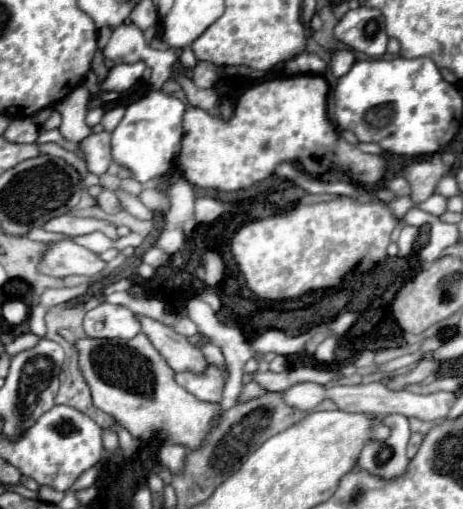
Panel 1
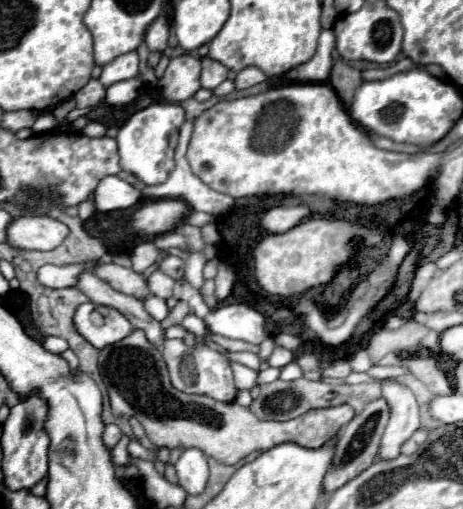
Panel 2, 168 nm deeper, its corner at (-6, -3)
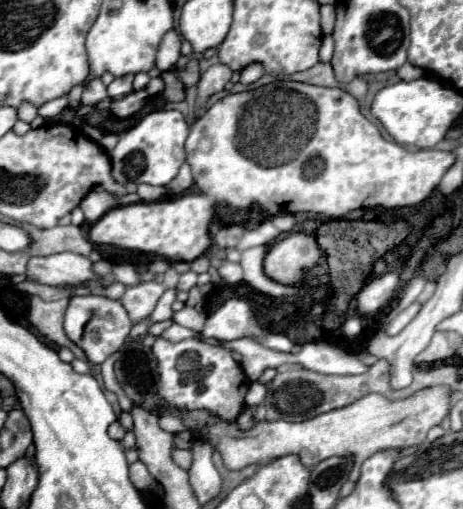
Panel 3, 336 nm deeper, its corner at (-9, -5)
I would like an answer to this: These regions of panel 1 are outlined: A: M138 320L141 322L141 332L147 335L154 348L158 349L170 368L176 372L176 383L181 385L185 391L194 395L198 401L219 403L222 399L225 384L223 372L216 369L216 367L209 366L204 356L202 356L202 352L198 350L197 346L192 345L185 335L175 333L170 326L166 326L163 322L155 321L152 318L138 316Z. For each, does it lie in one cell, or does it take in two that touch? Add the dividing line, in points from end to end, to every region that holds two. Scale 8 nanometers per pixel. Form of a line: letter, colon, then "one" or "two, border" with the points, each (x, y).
A: two, border (209, 366), (207, 373), (204, 375), (195, 375), (189, 371), (176, 372)

